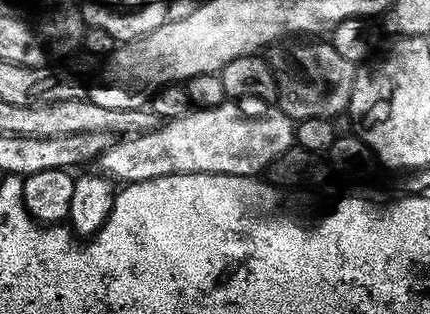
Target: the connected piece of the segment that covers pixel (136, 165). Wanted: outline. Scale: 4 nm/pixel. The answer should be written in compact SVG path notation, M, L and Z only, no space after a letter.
M252 97L227 99L222 105L192 108L181 119L163 121L159 128L148 133L136 133L116 140L119 142L109 144L97 157L97 169L119 183L148 181L174 173L220 173L254 177L262 174L267 165L277 159L277 155L296 144L295 128L296 122L287 117L278 104Z

